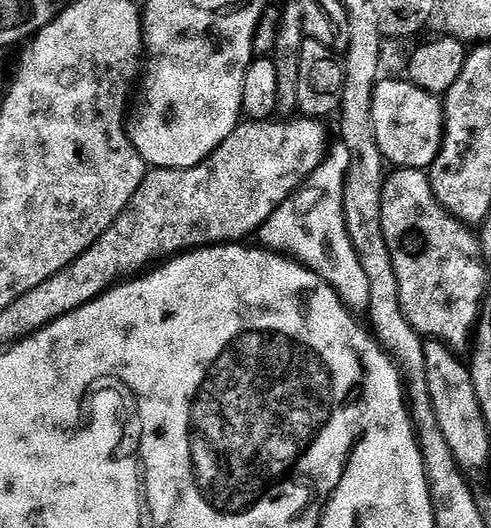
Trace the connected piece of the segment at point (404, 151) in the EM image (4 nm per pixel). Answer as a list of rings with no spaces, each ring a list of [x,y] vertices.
[[[406,78],[380,79],[373,94],[373,130],[377,134],[377,146],[388,165],[395,168],[430,169],[431,163],[439,157],[439,148],[443,145],[443,106],[440,97],[430,96],[425,90],[413,86]]]

